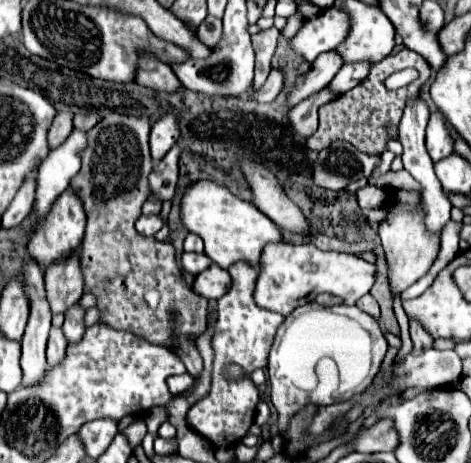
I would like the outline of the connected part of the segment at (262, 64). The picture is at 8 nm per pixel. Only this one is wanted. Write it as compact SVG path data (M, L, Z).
M268 28L268 30L262 30L258 34L252 36L252 46L254 46L254 52L256 52L256 76L254 76L254 90L258 90L264 80L268 78L270 74L270 60L272 60L272 54L276 50L276 42L278 42L278 28Z

